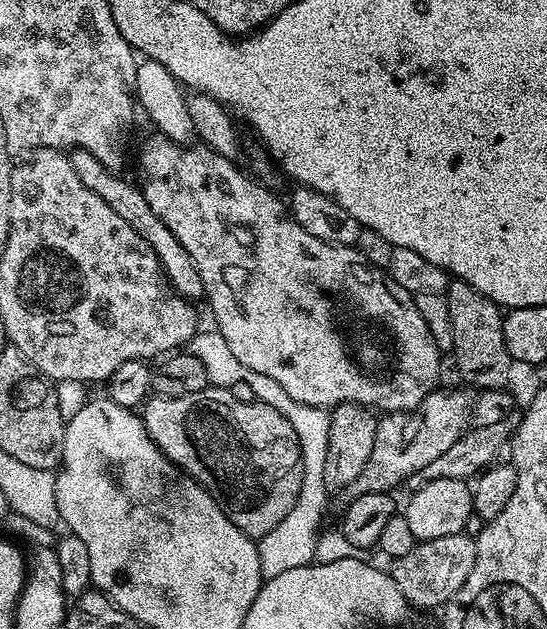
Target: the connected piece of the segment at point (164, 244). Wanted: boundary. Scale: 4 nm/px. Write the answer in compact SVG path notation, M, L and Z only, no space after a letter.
M74 148L68 154L68 158L71 167L75 167L75 175L79 175L80 181L83 182L83 187L87 187L87 191L95 191L95 195L99 195L99 199L103 199L103 203L107 203L107 207L111 207L111 211L115 211L115 215L120 215L127 223L131 223L131 227L135 227L135 231L139 231L139 235L143 235L143 239L147 239L147 243L155 251L167 279L172 283L176 293L186 299L204 298L203 279L199 279L199 271L195 267L195 263L191 259L191 255L187 255L187 247L183 247L179 243L179 239L175 239L175 235L171 235L167 223L163 223L163 219L159 219L159 215L155 215L155 211L151 211L151 206L141 194L140 188L136 184L128 185L120 177L122 175L120 172L99 163L99 159L95 159L95 155L91 155L91 151Z

